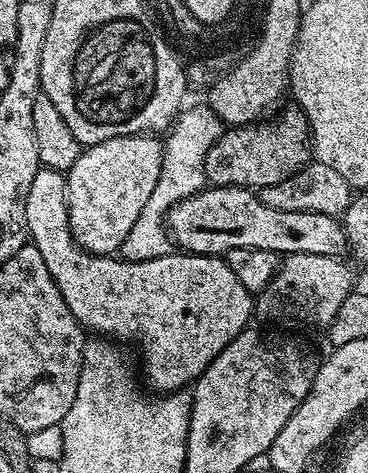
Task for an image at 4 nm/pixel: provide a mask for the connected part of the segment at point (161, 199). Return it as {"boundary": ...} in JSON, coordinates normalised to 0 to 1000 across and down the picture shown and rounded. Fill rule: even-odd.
{"boundary":[[[565,220],[524,222],[495,228],[484,237],[454,288],[443,298],[443,340],[432,383],[421,387],[421,404],[410,404],[410,421],[399,421],[399,438],[367,463],[367,480],[345,488],[345,505],[334,505],[323,529],[326,541],[345,552],[397,552],[440,543],[465,533],[465,503],[454,482],[451,459],[465,438],[519,412],[560,397],[557,338],[563,319],[584,311],[601,290],[606,260],[584,243]]]}

